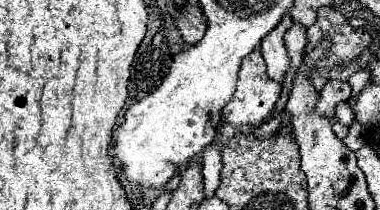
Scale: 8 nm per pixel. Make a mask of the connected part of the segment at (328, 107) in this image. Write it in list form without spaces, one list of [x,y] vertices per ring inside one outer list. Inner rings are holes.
[[[328,79],[326,85],[324,85],[322,91],[320,91],[320,99],[322,99],[322,101],[318,103],[316,111],[320,111],[320,113],[332,117],[332,115],[334,115],[334,107],[336,107],[336,103],[340,103],[340,101],[348,101],[348,99],[350,99],[350,91],[352,91],[352,87],[350,87],[348,81]]]

